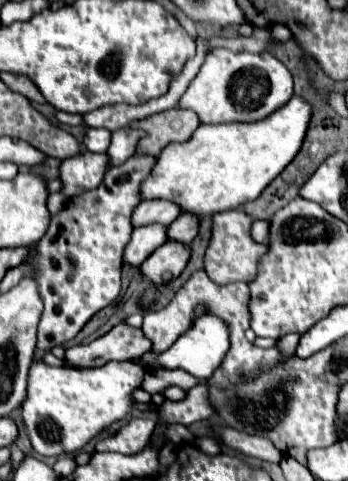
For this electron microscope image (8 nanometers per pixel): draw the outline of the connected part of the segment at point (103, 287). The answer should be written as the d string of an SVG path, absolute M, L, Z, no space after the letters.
M132 156L122 166L108 170L102 184L94 190L78 194L68 202L68 206L50 220L44 238L38 242L38 272L36 280L40 286L40 296L44 300L44 312L38 324L38 348L50 350L62 342L72 340L80 328L104 306L108 306L120 294L120 270L122 270L122 250L130 240L132 224L130 214L138 206L140 182L148 176L154 166L152 156Z

